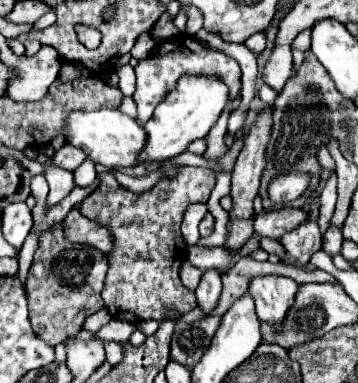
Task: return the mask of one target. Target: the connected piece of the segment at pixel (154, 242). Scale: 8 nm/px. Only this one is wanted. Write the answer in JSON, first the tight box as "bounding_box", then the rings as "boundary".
{"bounding_box":[78,166,216,322],"boundary":[[[180,166],[178,176],[162,178],[150,192],[134,194],[128,188],[114,186],[116,178],[110,172],[98,174],[100,186],[78,210],[88,220],[106,224],[112,232],[114,248],[108,252],[108,276],[102,290],[106,310],[116,320],[140,322],[158,320],[164,322],[170,312],[186,314],[196,306],[194,290],[182,286],[178,270],[186,260],[186,244],[178,232],[184,210],[192,202],[208,202],[208,196],[216,184],[214,172],[200,166]]]}

